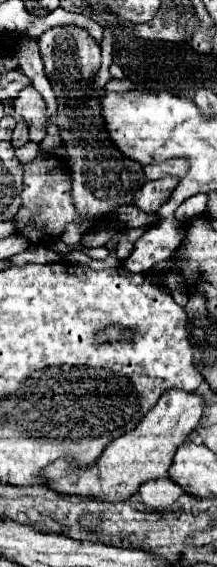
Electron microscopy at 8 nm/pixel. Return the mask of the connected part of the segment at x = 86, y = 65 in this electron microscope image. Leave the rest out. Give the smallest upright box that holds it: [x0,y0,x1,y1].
[39,25,147,245]

